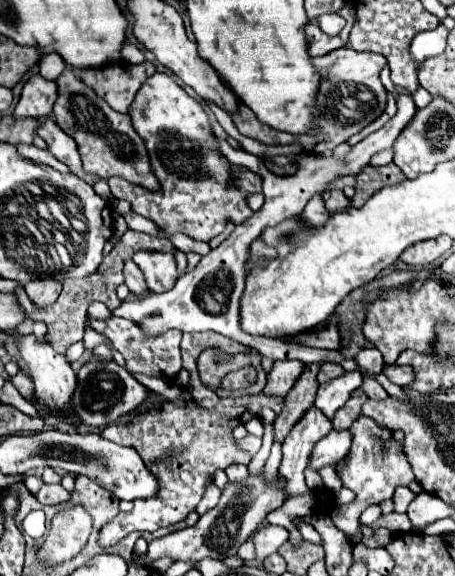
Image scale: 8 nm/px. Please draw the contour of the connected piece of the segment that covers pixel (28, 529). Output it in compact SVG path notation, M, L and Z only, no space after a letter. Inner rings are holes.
M42 510L30 512L24 522L24 532L31 537L42 537L46 533L46 517Z

